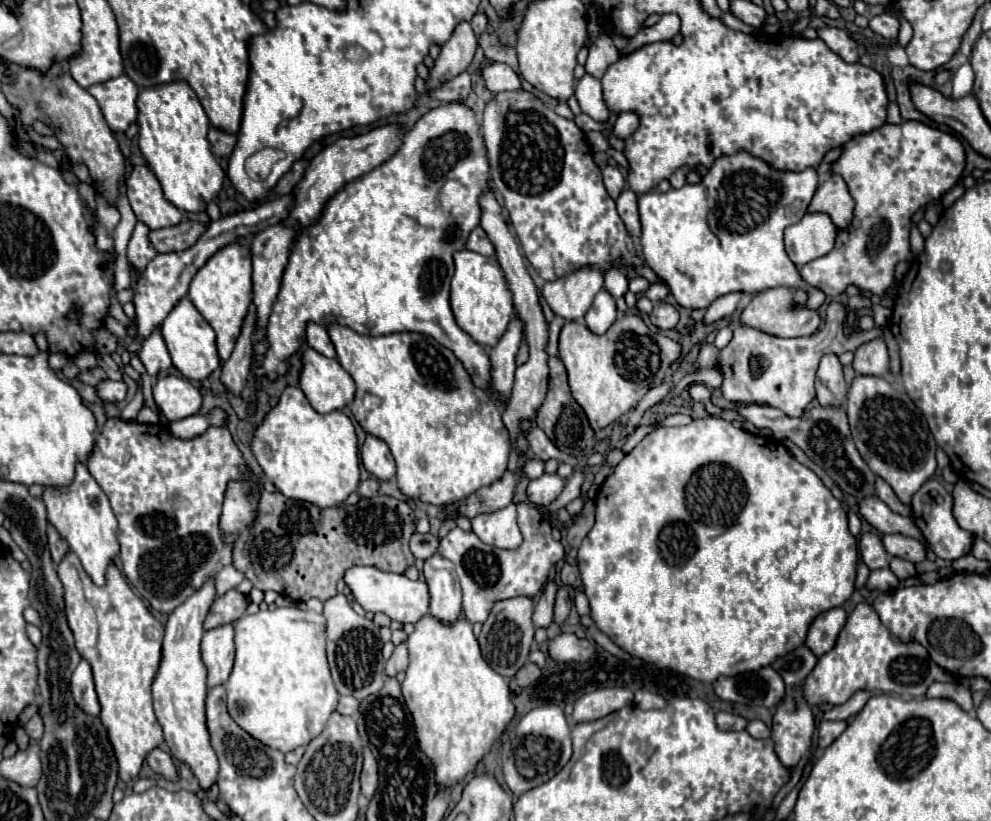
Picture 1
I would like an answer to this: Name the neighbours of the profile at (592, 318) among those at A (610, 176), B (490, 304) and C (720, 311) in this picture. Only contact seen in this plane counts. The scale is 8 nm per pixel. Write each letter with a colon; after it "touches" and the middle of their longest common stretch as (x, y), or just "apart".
A: apart
B: apart
C: apart

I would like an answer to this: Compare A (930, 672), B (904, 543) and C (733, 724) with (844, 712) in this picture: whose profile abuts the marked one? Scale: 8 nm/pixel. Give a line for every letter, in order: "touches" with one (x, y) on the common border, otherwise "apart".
A: touches (851, 696)
B: apart
C: apart

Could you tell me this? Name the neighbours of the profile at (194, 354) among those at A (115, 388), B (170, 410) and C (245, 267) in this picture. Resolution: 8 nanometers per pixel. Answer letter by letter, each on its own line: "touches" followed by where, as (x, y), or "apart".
A: apart
B: touches (188, 379)
C: touches (209, 326)

